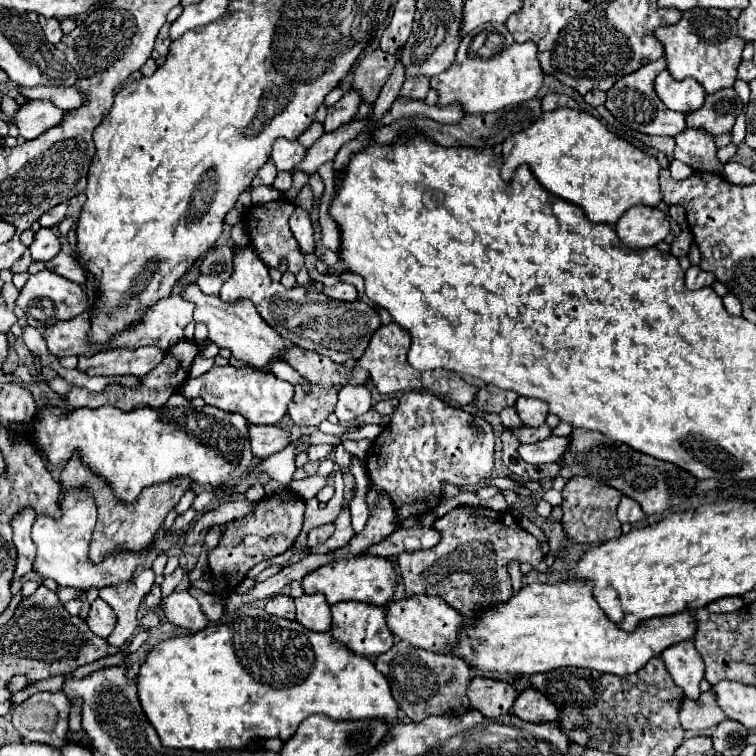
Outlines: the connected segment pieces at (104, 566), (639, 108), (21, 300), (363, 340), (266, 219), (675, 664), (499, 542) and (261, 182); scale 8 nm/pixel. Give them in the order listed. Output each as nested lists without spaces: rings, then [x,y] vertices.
[[[70,490],[64,492],[64,498],[60,502],[62,518],[52,520],[48,516],[38,516],[34,526],[32,526],[32,542],[38,548],[34,570],[40,576],[56,580],[60,586],[70,586],[78,590],[90,590],[90,588],[106,588],[106,586],[116,586],[120,582],[128,582],[132,578],[132,572],[140,564],[140,560],[148,554],[146,552],[116,552],[114,556],[108,556],[100,564],[92,564],[88,560],[88,546],[90,546],[90,536],[96,524],[96,504],[92,500],[90,490]]]
[[[660,58],[656,62],[650,62],[646,66],[642,66],[640,70],[624,76],[622,80],[618,80],[606,94],[606,108],[608,112],[622,122],[624,126],[642,132],[642,134],[658,134],[658,136],[676,136],[678,132],[682,132],[686,128],[686,116],[672,112],[668,108],[664,108],[664,102],[658,98],[656,90],[654,90],[654,78],[658,76],[660,70],[666,68],[666,60]]]
[[[36,272],[30,274],[28,282],[24,284],[24,288],[20,290],[20,296],[16,300],[16,304],[24,310],[24,316],[36,324],[56,324],[60,320],[72,320],[76,316],[80,316],[86,308],[88,308],[88,298],[82,290],[80,284],[64,280],[62,276],[54,274],[54,272]]]
[[[242,248],[234,254],[234,274],[228,282],[224,282],[220,290],[220,298],[228,304],[236,300],[250,300],[258,314],[276,330],[280,336],[300,348],[316,350],[334,362],[358,360],[366,344],[370,342],[372,334],[380,328],[380,314],[372,304],[354,300],[354,302],[340,302],[324,296],[318,290],[308,286],[292,286],[284,288],[280,282],[272,282],[266,264],[250,250]]]
[[[274,200],[262,206],[252,206],[246,216],[244,222],[248,226],[250,232],[250,240],[252,244],[258,248],[260,258],[268,264],[268,266],[278,266],[282,258],[288,260],[288,268],[292,274],[298,274],[298,270],[304,266],[304,254],[300,252],[300,246],[296,244],[296,238],[292,236],[290,228],[288,228],[288,218],[294,212],[294,204],[288,200]]]
[[[694,640],[666,648],[660,658],[664,660],[672,680],[684,690],[686,698],[696,700],[700,696],[700,682],[704,678],[704,662],[694,648]]]
[[[456,506],[442,518],[434,522],[434,528],[440,532],[440,542],[422,552],[402,552],[398,554],[398,566],[404,582],[404,592],[406,596],[416,596],[416,594],[434,594],[446,600],[456,612],[460,612],[464,618],[472,620],[478,614],[478,608],[484,604],[498,604],[498,594],[506,594],[506,600],[510,600],[512,584],[510,584],[510,574],[506,570],[510,560],[518,562],[528,562],[532,566],[542,562],[542,550],[540,542],[528,534],[518,520],[510,512],[496,512],[490,508],[474,508],[474,506]]]
[[[266,162],[260,170],[258,170],[258,174],[256,174],[256,178],[252,180],[252,186],[272,186],[274,184],[274,178],[276,178],[276,166],[272,164],[272,162]]]

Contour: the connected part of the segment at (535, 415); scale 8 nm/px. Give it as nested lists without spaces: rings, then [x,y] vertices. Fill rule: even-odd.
[[[518,398],[516,404],[516,414],[520,416],[522,424],[526,426],[542,426],[546,422],[548,414],[548,404],[536,398]]]

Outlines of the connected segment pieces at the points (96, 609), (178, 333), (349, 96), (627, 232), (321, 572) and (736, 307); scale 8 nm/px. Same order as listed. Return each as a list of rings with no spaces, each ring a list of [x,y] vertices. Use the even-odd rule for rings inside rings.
[[[94,600],[92,606],[90,606],[90,612],[88,612],[88,618],[86,618],[86,624],[88,628],[100,636],[100,638],[108,638],[116,626],[116,614],[114,610],[104,602],[104,600]]]
[[[168,296],[154,304],[140,324],[114,336],[112,342],[106,344],[106,350],[140,346],[158,346],[160,350],[168,350],[172,344],[184,340],[184,328],[194,320],[194,308],[192,302],[180,296]]]
[[[348,90],[342,100],[338,100],[334,106],[328,108],[328,116],[324,120],[324,132],[334,132],[342,124],[350,122],[352,116],[358,112],[360,106],[360,94],[354,90]]]
[[[632,206],[616,222],[618,238],[628,248],[648,248],[656,246],[670,232],[670,222],[664,212],[652,206]]]
[[[354,556],[354,558],[344,558],[344,560],[334,560],[332,564],[324,564],[304,576],[302,580],[302,590],[306,594],[324,594],[328,604],[344,602],[344,600],[358,600],[366,604],[376,604],[376,606],[386,606],[388,600],[394,596],[394,584],[396,584],[396,574],[392,564],[386,558],[376,558],[376,556]]]
[[[728,292],[724,298],[724,308],[732,314],[732,316],[742,316],[742,308],[740,308],[740,300],[736,300],[736,296],[732,296],[732,292]]]

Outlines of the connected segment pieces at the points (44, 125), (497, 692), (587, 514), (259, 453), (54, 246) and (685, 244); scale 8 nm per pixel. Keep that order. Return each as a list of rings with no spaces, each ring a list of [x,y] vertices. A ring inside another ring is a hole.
[[[30,100],[14,114],[14,122],[18,126],[20,136],[24,136],[26,140],[32,140],[44,134],[48,128],[54,128],[56,124],[60,124],[64,114],[66,110],[54,106],[48,100]]]
[[[476,676],[468,686],[468,698],[474,710],[488,718],[498,718],[510,714],[512,704],[518,698],[518,690],[510,682]]]
[[[576,476],[576,478],[570,478],[562,490],[562,528],[564,528],[564,534],[570,542],[576,542],[576,544],[596,544],[596,542],[606,542],[606,540],[614,540],[614,538],[620,538],[622,536],[622,530],[620,530],[620,522],[616,518],[616,508],[620,504],[620,498],[622,498],[622,492],[608,486],[608,484],[602,484],[602,482],[596,482],[596,480],[590,480],[590,478],[582,478],[582,476]]]
[[[250,424],[250,444],[254,456],[262,462],[268,456],[280,452],[292,442],[290,432],[282,430],[280,426],[256,426]]]
[[[40,228],[34,236],[30,252],[32,252],[32,260],[52,260],[60,252],[60,240],[54,234],[54,230]]]
[[[682,230],[682,234],[680,234],[680,236],[676,236],[676,238],[674,238],[674,242],[670,244],[670,252],[672,252],[676,258],[684,256],[684,254],[688,254],[690,242],[692,242],[692,236],[688,234],[688,230]]]

